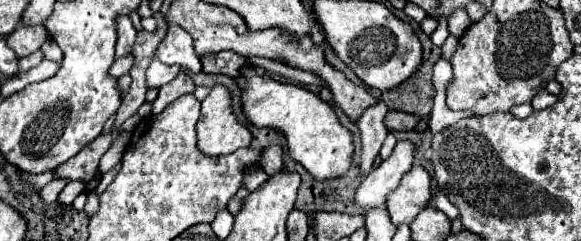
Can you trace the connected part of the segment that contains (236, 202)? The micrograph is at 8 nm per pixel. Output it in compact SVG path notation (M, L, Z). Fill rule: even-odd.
M241 187L238 192L232 197L228 203L227 209L233 216L239 212L245 198L249 195L249 193L250 192L246 188Z

